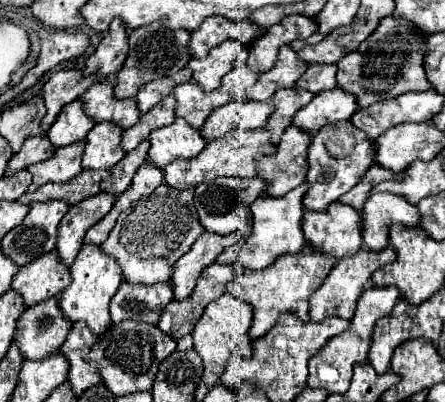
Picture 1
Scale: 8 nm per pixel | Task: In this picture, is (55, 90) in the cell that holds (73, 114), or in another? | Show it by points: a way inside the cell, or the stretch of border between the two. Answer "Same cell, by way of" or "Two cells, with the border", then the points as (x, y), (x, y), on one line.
Two cells, with the border (46, 135), (52, 124), (56, 121), (58, 114), (62, 111), (62, 108), (78, 99)

